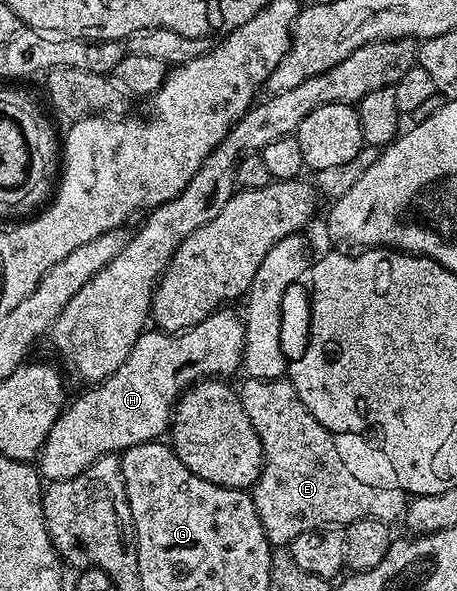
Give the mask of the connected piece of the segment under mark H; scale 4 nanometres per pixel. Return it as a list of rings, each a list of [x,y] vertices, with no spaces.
[[[220,307],[194,329],[181,333],[140,333],[125,363],[60,413],[39,451],[40,474],[48,482],[64,481],[81,475],[85,467],[105,453],[118,454],[142,441],[162,438],[168,432],[175,403],[184,389],[198,379],[227,379],[230,373],[240,372],[246,343],[245,321],[229,310]]]

